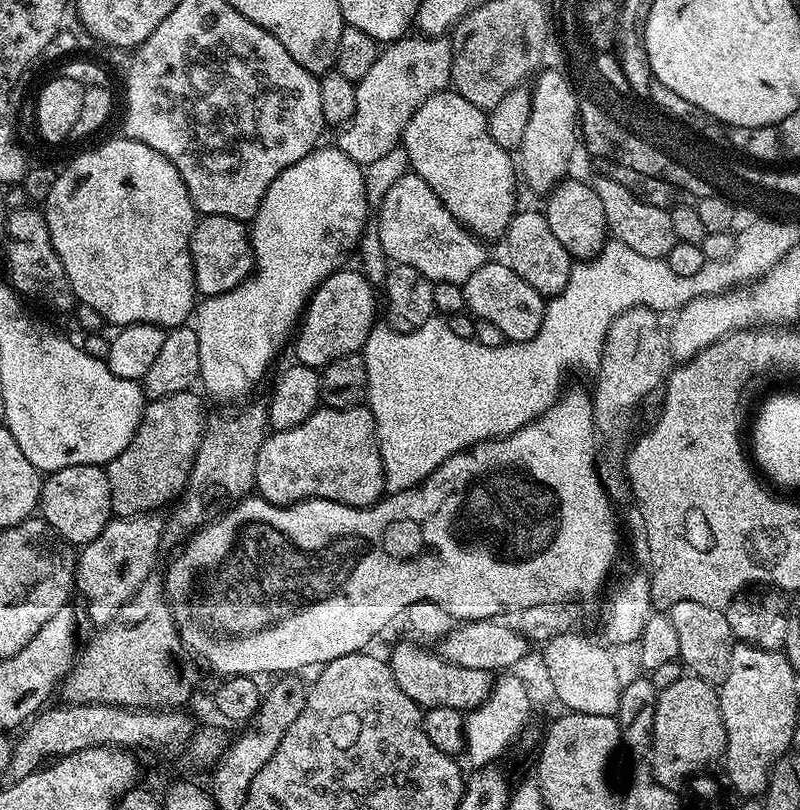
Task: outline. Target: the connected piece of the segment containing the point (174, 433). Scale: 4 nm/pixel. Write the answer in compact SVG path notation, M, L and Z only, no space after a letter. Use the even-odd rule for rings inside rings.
M189 390L166 394L166 398L148 400L143 405L134 438L124 445L118 458L106 465L110 502L117 517L152 514L160 510L167 500L177 499L178 486L185 483L191 472L206 425L206 411L200 401L201 393L197 392Z

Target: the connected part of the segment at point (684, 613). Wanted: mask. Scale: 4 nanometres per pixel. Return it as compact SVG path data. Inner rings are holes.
M683 600L674 602L671 608L667 609L667 613L670 622L674 624L675 633L678 634L679 663L699 680L704 680L713 686L723 684L732 668L734 647L724 609L702 606L702 602L693 600Z

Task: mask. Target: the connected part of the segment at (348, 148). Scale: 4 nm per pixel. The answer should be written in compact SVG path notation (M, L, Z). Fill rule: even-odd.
M415 35L391 41L381 51L374 66L370 66L366 78L356 84L356 109L341 131L345 132L334 140L335 147L342 149L356 164L376 164L395 148L397 151L406 126L422 101L449 87L452 79L451 43L444 38Z

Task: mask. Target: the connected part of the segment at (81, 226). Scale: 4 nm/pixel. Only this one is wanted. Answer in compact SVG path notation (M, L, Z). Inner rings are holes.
M119 139L108 140L105 144L100 144L97 148L92 148L89 152L74 157L64 169L61 167L57 171L54 186L48 197L42 202L42 211L50 230L50 242L62 262L62 270L66 274L68 287L71 288L73 297L81 304L94 306L94 310L98 310L101 321L108 323L109 320L110 323L116 324L115 326L157 324L165 330L179 328L189 323L190 317L198 304L196 279L192 269L192 255L188 249L198 213L192 205L190 194L186 190L186 182L182 182L178 170L174 170L174 166L166 157L158 154L158 150L150 150L150 146L146 146L137 140Z

